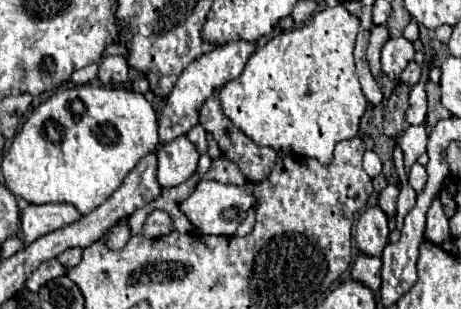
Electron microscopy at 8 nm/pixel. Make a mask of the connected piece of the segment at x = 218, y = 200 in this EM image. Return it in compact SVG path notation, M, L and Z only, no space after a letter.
M199 180L195 184L193 194L179 204L179 210L189 218L195 232L231 236L231 234L235 234L237 226L243 222L247 210L255 202L257 200L251 194L249 184L247 186L233 186L233 184L221 184L221 182L215 182L215 180Z

